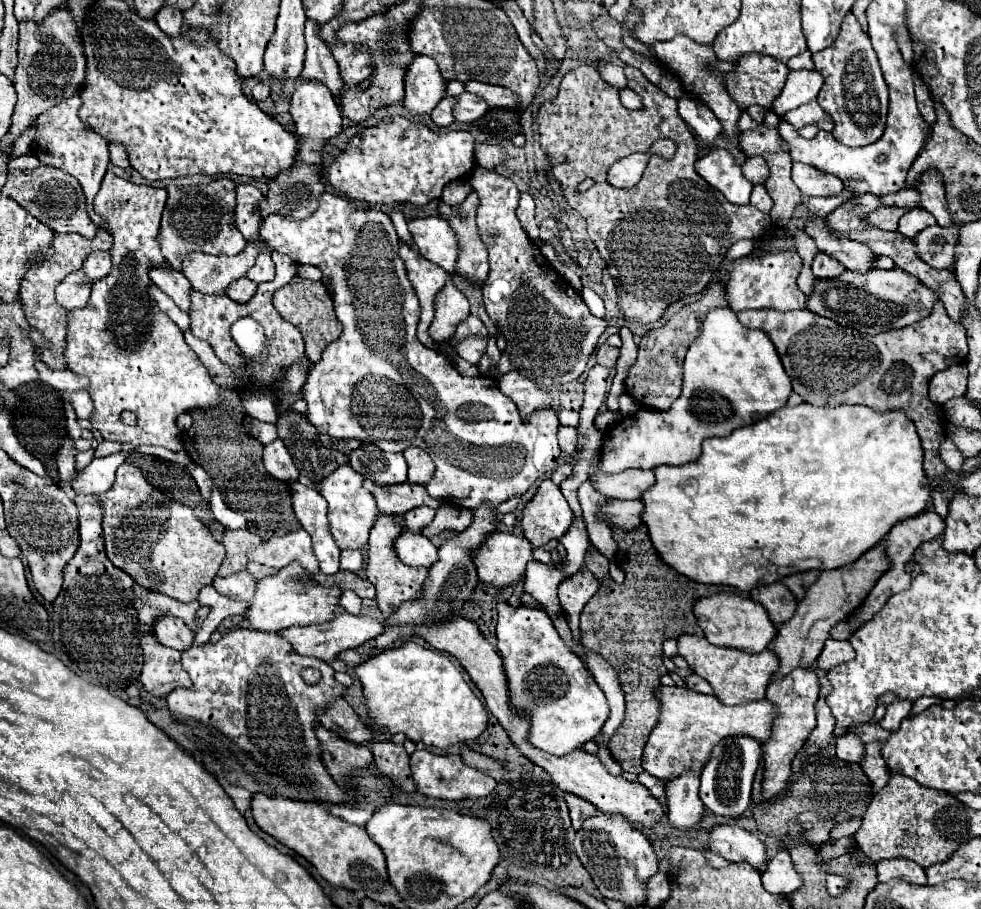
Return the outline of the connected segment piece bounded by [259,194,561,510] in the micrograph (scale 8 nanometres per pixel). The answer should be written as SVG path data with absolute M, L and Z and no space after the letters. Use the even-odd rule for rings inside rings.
M323 194L319 210L307 220L287 220L271 214L261 222L259 236L271 250L287 254L295 264L315 264L333 286L331 298L337 318L343 324L343 334L325 348L303 388L309 406L305 416L321 434L357 438L377 444L385 452L401 452L409 446L423 448L437 458L437 480L425 486L429 496L469 510L485 504L497 506L525 494L537 478L557 468L561 450L557 444L559 420L555 410L535 410L523 420L515 402L499 390L495 378L461 376L445 354L429 350L417 340L419 300L399 258L399 238L389 214L375 208L359 208L339 196Z

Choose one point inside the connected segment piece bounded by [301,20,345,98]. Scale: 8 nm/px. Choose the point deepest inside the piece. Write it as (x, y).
(319, 65)

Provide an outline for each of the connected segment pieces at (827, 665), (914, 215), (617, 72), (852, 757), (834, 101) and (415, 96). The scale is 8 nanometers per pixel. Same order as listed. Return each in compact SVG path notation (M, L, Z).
M829 638L825 642L825 648L821 652L821 656L817 658L817 666L823 670L831 670L833 666L841 664L841 662L851 662L855 658L855 650L847 640L833 640Z
M915 208L907 214L901 216L898 223L898 232L909 238L915 237L921 230L925 230L927 226L937 224L935 216L931 216L927 210L923 208Z
M599 62L599 74L601 74L601 78L605 80L605 82L609 82L611 86L615 86L615 88L625 88L627 86L627 78L625 78L625 74L623 74L623 68L619 68L619 66L615 66L615 64L611 64L611 62Z
M845 734L843 738L837 740L837 758L849 764L859 764L863 760L863 742L859 742L857 736Z
M847 14L843 18L843 26L835 42L829 48L813 54L813 62L815 70L825 78L817 102L835 120L835 140L851 148L877 142L883 136L887 120L887 84L883 80L877 54L869 42L869 36L863 32L853 14Z
M415 56L405 70L405 108L411 114L429 114L445 96L445 84L435 60Z

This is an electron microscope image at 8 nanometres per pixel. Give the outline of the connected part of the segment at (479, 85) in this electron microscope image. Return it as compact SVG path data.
M465 82L465 90L483 98L489 108L515 108L517 96L513 92L507 92L507 88L483 84L483 82Z

